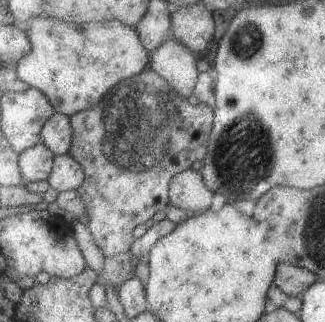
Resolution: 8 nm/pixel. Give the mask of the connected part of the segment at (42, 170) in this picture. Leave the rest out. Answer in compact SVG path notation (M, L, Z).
M45 143L21 154L21 168L27 181L50 181L55 170L56 154Z

